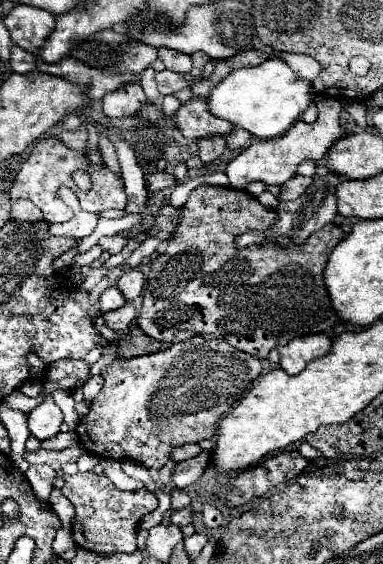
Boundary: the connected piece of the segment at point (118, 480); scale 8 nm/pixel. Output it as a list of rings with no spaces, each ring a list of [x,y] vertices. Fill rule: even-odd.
[[[101,458],[99,464],[104,474],[118,489],[136,491],[144,488],[144,484],[141,481],[130,478],[123,472],[119,460]]]

